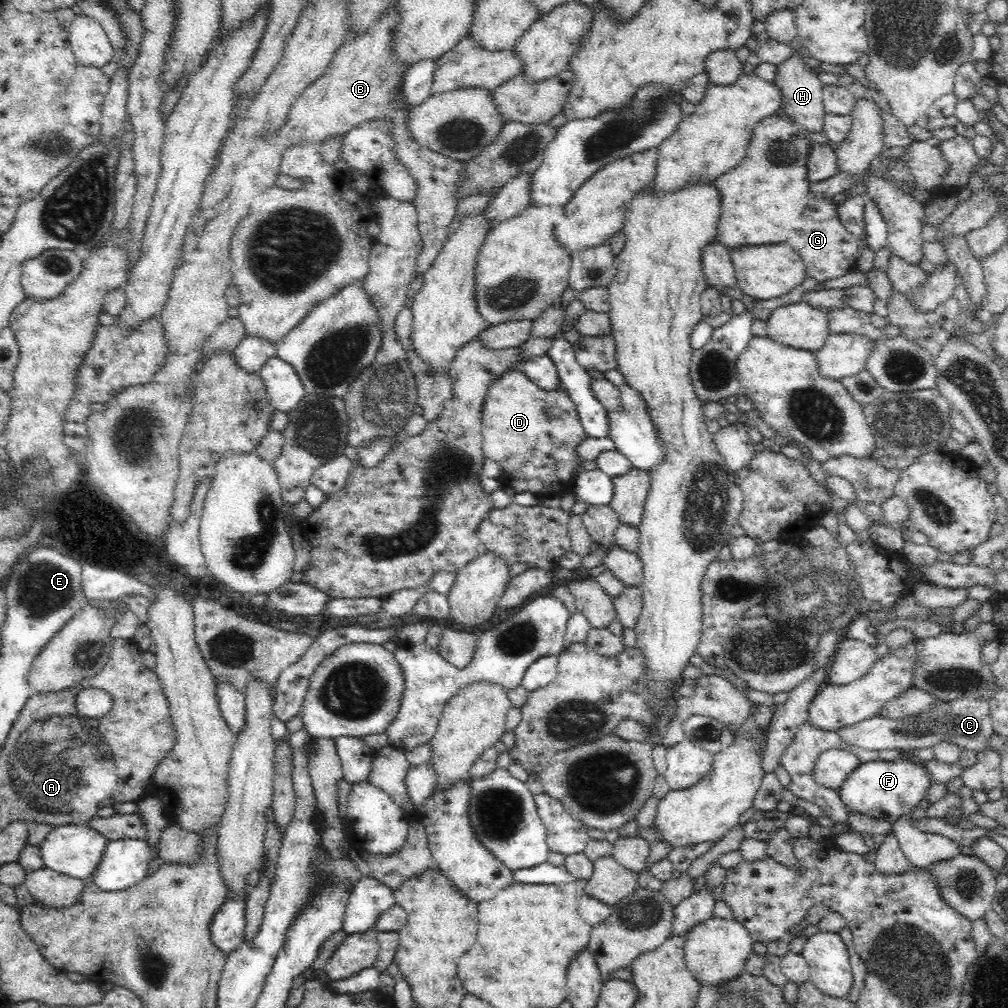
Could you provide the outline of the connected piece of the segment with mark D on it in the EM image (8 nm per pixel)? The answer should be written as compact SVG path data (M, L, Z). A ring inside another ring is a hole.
M508 370L500 378L492 380L484 398L483 410L480 410L480 424L482 453L485 458L493 460L502 468L502 478L506 478L506 484L510 484L509 487L516 493L533 492L539 497L561 497L570 492L564 490L564 486L572 480L574 468L582 464L580 457L576 455L576 446L588 436L576 414L574 402L572 398L568 398L564 386L560 384L560 389L556 390L540 389L540 386L533 383L523 371Z

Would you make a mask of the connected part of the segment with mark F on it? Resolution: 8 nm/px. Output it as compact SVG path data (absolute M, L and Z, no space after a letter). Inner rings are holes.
M903 757L893 761L878 758L861 763L848 775L837 793L846 809L894 823L902 815L910 815L933 784L925 763Z

